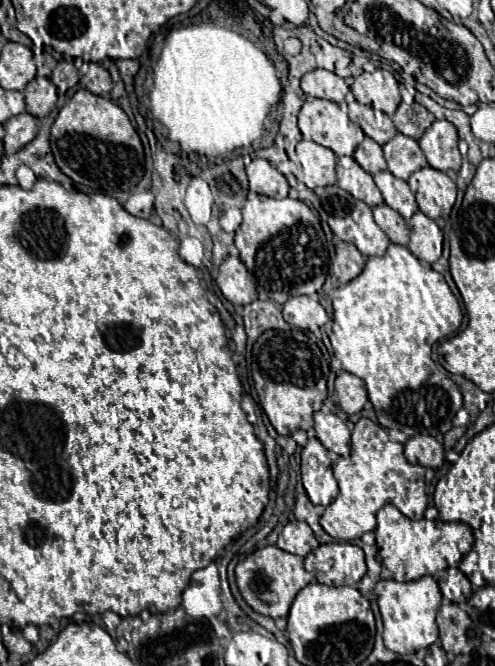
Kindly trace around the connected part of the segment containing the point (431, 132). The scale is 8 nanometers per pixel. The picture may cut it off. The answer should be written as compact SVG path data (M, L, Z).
M442 119L434 121L418 141L428 165L438 171L458 171L460 169L460 151L458 151L458 133L456 127Z

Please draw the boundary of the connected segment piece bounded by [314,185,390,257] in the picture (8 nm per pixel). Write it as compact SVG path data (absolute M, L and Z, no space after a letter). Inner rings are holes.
M330 185L330 187L318 187L314 189L314 193L320 197L320 203L322 203L322 209L326 213L326 223L328 227L332 229L332 233L342 239L342 241L348 241L352 245L356 245L356 249L364 255L364 257L380 257L384 255L384 251L388 249L390 245L390 239L384 235L384 231L374 223L372 219L372 209L354 199L350 193L346 193L344 189L340 189L338 185Z

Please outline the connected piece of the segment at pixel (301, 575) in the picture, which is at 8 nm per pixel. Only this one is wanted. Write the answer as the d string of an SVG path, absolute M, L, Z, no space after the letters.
M276 545L262 547L236 565L236 583L238 583L238 589L244 597L244 601L256 613L268 615L272 619L286 617L296 593L312 581L314 581L314 575L304 569L304 559L298 555L292 555L292 553L286 553L286 551L278 549Z

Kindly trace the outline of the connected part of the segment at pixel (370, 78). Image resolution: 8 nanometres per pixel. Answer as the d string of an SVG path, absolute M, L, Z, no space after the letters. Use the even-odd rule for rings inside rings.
M376 69L374 73L362 73L352 81L350 89L358 103L384 111L390 117L394 115L400 103L398 81L386 69Z

